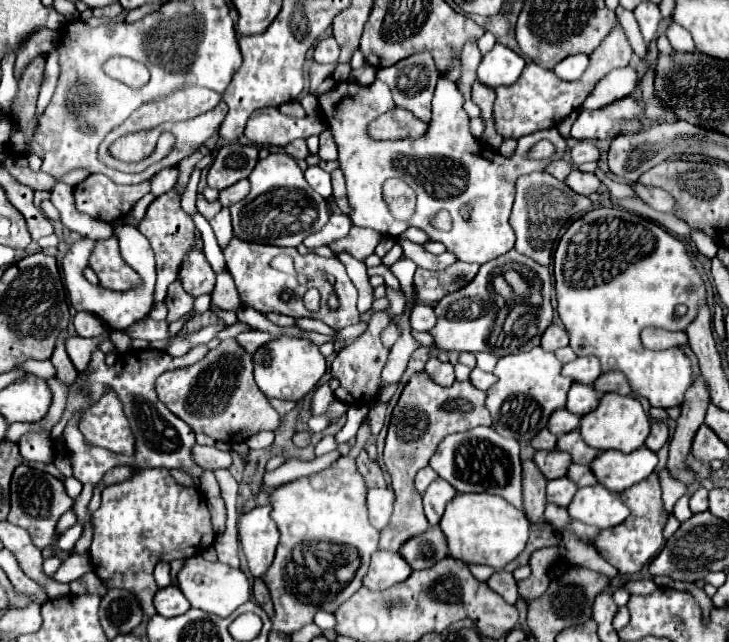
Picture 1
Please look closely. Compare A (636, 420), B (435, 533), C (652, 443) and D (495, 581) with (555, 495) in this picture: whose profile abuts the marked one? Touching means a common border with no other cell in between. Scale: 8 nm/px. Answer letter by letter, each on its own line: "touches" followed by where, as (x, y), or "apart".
A: apart
B: apart
C: apart
D: apart

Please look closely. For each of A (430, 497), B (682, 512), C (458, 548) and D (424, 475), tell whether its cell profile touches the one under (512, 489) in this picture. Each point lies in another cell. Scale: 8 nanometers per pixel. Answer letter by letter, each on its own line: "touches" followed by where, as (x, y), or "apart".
A: touches (448, 483)
B: apart
C: touches (493, 494)
D: touches (433, 469)

